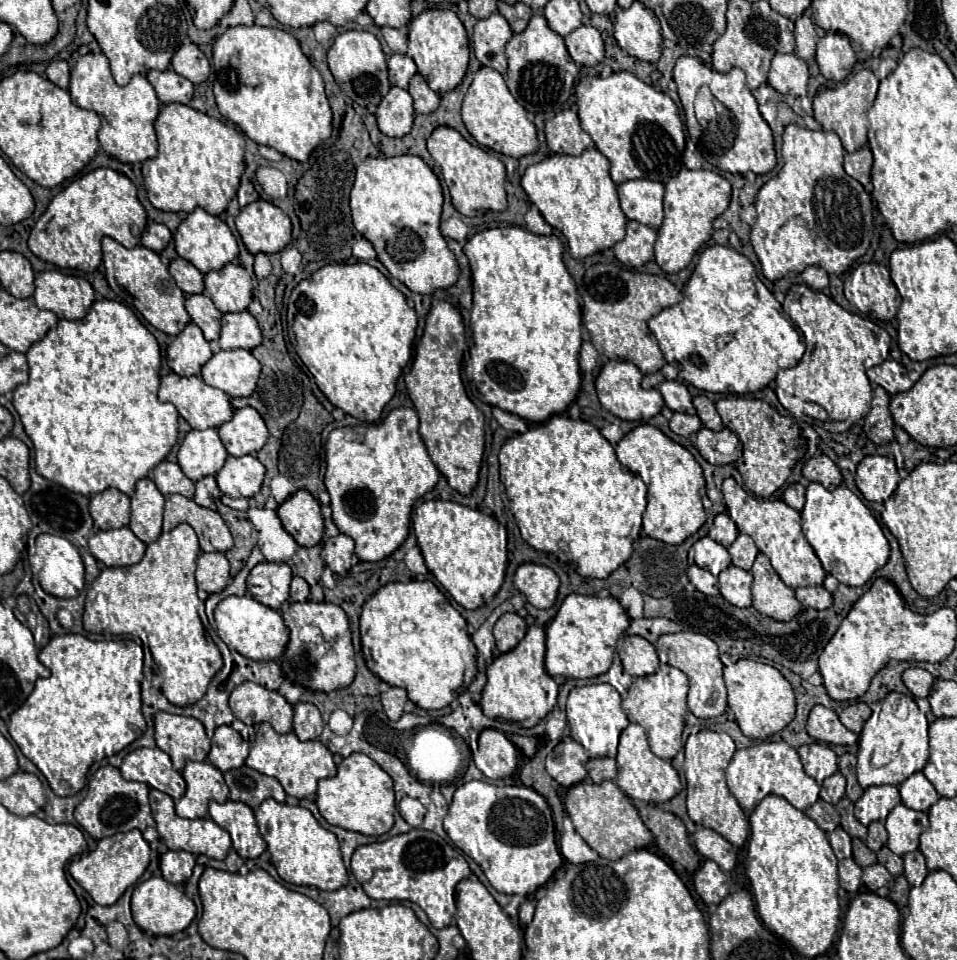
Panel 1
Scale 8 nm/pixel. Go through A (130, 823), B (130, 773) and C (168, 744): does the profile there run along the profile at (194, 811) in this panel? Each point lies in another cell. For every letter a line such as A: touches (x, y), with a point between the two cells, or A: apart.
A: apart
B: touches (185, 787)
C: touches (192, 760)

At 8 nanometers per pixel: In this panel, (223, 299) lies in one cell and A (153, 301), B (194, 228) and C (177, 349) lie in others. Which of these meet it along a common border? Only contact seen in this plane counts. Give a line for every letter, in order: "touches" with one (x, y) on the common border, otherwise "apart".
A: apart
B: touches (220, 268)
C: apart

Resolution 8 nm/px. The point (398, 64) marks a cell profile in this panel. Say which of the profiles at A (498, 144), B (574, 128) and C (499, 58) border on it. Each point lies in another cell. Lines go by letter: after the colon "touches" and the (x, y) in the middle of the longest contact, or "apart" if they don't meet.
A: apart
B: apart
C: apart

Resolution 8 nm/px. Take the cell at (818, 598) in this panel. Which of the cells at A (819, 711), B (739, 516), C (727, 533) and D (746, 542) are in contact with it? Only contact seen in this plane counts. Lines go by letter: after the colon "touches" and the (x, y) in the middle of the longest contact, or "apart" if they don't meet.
A: apart
B: touches (808, 585)
C: apart
D: apart

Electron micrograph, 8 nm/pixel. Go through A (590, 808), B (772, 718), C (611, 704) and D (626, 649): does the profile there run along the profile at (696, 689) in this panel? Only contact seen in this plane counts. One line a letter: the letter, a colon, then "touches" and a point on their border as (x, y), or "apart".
A: apart
B: touches (725, 686)
C: apart
D: touches (657, 654)

